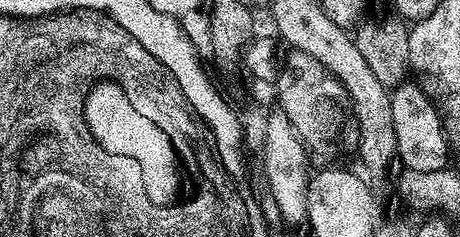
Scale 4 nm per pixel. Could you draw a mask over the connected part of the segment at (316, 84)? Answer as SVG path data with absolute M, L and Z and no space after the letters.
M290 49L285 58L285 67L278 69L275 74L275 89L277 92L276 105L281 113L285 114L286 120L290 122L291 128L301 138L303 143L310 147L321 146L324 142L333 142L341 134L345 126L345 114L347 118L347 99L343 84L336 76L329 73L329 69L315 56L307 56L307 52Z

